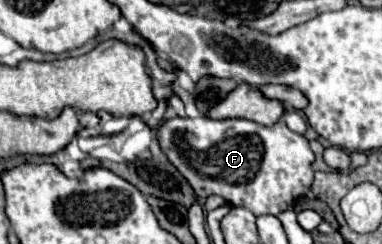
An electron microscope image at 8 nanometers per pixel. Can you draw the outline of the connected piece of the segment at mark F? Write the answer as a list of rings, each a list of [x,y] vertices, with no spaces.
[[[172,116],[158,128],[156,134],[162,150],[166,152],[168,160],[180,170],[180,174],[188,180],[200,200],[208,198],[210,194],[218,194],[234,206],[244,206],[254,216],[262,214],[280,214],[286,208],[292,208],[294,202],[308,194],[310,184],[314,182],[314,152],[310,150],[308,140],[302,134],[288,130],[286,122],[280,120],[272,126],[264,126],[244,118],[226,118],[214,120],[208,116],[198,118],[182,118]]]

